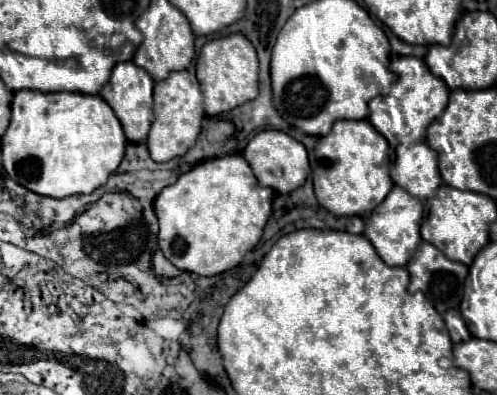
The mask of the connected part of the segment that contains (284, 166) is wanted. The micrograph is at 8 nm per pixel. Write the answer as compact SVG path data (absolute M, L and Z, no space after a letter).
M280 130L258 132L244 148L244 158L248 160L254 176L260 180L260 186L268 186L280 194L290 194L292 190L300 188L310 172L306 148L298 140Z

